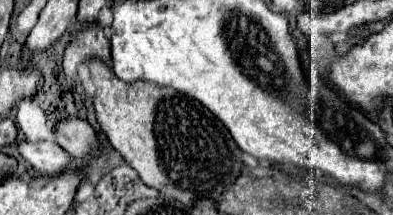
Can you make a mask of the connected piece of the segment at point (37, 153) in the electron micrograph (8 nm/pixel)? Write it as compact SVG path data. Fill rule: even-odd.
M22 141L18 145L22 157L42 175L58 175L70 169L70 155L62 151L58 143L52 141L38 141L38 143L28 143Z

